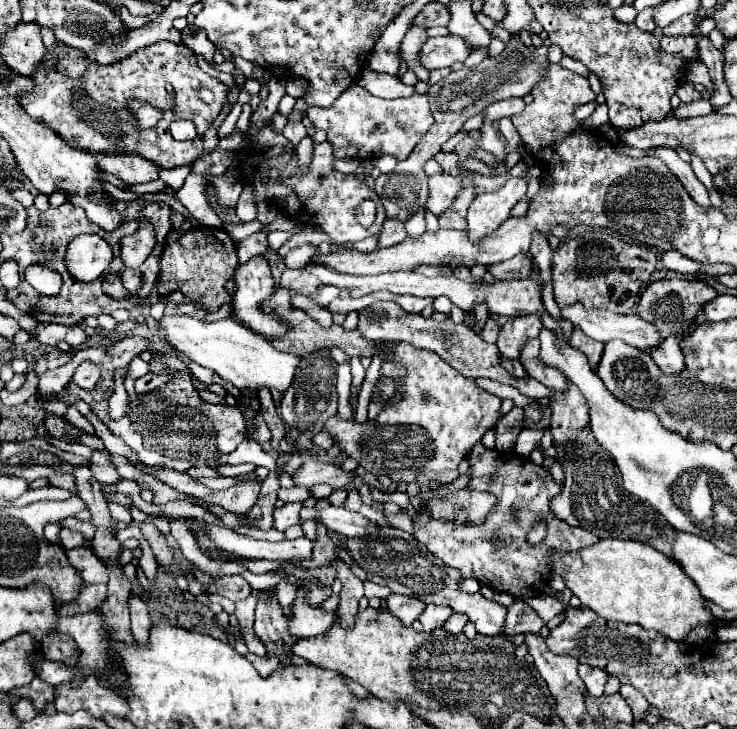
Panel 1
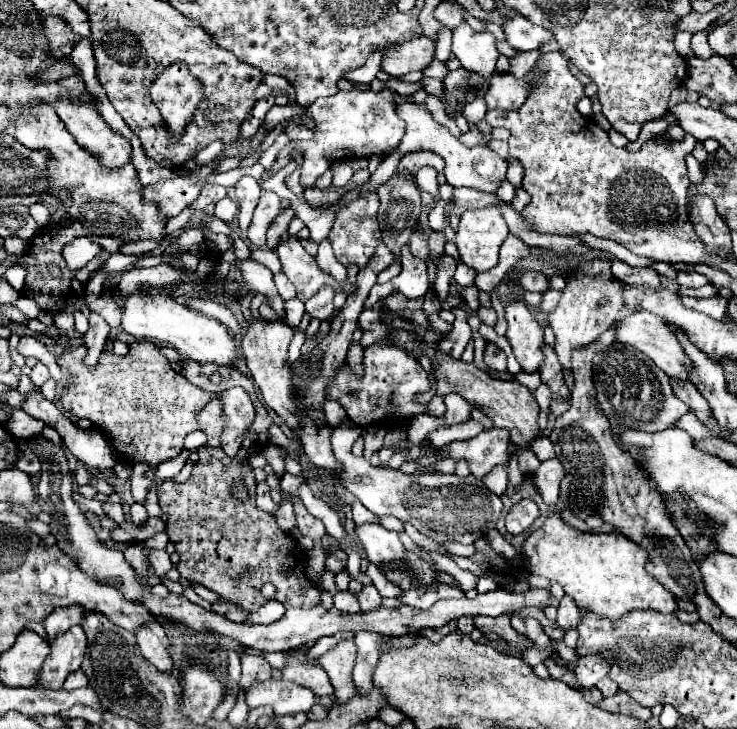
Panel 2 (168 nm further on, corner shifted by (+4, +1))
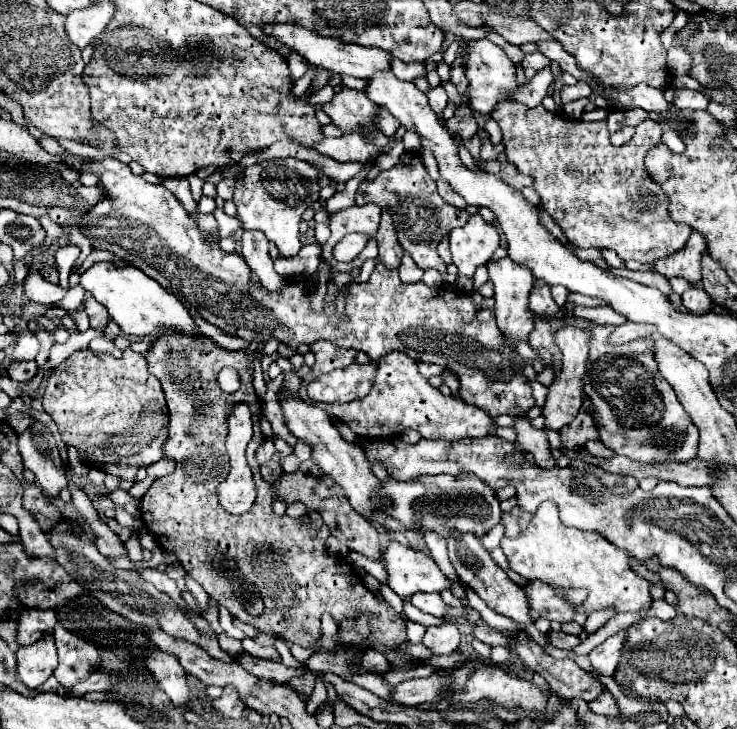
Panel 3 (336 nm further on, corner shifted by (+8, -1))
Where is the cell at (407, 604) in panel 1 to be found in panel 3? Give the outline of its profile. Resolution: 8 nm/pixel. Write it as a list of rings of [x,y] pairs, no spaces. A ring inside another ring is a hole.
[[[414,594],[410,598],[410,602],[420,608],[422,612],[428,612],[428,614],[434,614],[434,616],[446,616],[446,604],[442,600],[440,594]]]

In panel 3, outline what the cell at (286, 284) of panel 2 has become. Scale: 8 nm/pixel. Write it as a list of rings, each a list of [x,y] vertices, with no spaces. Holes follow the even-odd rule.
[[[245,230],[240,240],[242,256],[246,264],[252,268],[252,272],[260,278],[260,282],[270,288],[278,290],[284,286],[282,276],[274,270],[272,258],[268,254],[268,238],[260,230]]]

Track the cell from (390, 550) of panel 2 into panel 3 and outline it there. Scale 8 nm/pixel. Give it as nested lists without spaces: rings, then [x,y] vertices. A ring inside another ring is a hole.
[[[390,542],[382,562],[390,574],[388,586],[402,598],[416,592],[442,592],[452,588],[452,580],[436,566],[432,558],[406,548],[400,542]]]

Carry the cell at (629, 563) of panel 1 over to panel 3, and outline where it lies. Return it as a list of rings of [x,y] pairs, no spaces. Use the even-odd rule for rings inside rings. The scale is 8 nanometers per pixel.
[[[550,502],[540,504],[528,528],[516,538],[502,538],[500,548],[510,568],[528,580],[542,580],[562,588],[588,588],[588,602],[580,606],[584,612],[606,608],[616,608],[616,612],[638,612],[650,608],[650,584],[632,572],[628,566],[628,552],[622,552],[598,534],[564,526],[558,508]]]

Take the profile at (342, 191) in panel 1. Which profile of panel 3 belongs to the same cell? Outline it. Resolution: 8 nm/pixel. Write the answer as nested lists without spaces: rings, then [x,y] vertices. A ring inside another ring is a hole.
[[[366,204],[366,206],[352,206],[346,210],[340,210],[330,215],[329,227],[331,230],[330,238],[326,244],[322,244],[322,258],[332,264],[334,270],[344,270],[350,272],[354,268],[360,268],[364,264],[364,260],[368,258],[376,258],[378,256],[378,246],[376,246],[376,232],[378,232],[378,224],[380,224],[380,206],[376,204]],[[350,232],[362,232],[368,234],[370,240],[366,244],[366,248],[360,252],[358,258],[354,258],[352,262],[344,264],[338,262],[332,254],[332,248]]]

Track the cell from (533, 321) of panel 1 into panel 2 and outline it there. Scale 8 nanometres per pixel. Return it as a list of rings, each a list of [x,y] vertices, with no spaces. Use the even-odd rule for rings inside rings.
[[[548,290],[546,294],[542,294],[542,304],[540,304],[540,312],[548,314],[560,300],[560,292],[558,290]]]

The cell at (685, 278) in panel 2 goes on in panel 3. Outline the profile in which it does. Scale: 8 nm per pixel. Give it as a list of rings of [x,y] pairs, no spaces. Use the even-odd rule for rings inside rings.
[[[700,232],[690,234],[690,240],[686,242],[686,248],[682,252],[674,252],[674,256],[668,256],[666,260],[656,260],[650,264],[650,268],[666,278],[680,276],[688,280],[690,284],[700,282],[702,278],[702,256],[708,252],[706,248],[706,238]]]

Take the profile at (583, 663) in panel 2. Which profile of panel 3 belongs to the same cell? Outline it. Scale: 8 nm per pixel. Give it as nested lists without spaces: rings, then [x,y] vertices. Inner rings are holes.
[[[618,630],[606,642],[602,642],[600,646],[596,646],[588,654],[594,670],[600,672],[600,674],[612,676],[616,672],[616,668],[618,668],[618,660],[620,660],[624,644],[626,644],[626,630]]]

